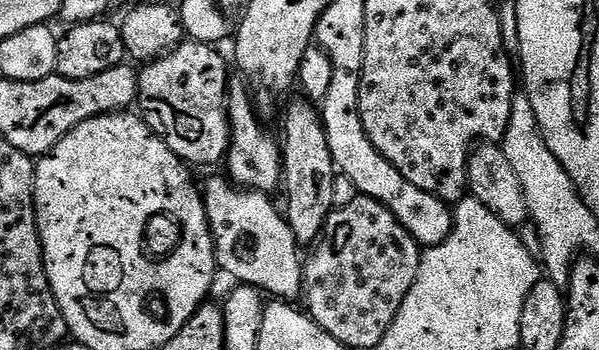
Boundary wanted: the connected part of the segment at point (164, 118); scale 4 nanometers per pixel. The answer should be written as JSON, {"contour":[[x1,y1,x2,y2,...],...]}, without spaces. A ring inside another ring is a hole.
{"contour":[[184,42,179,47,172,48,167,55,150,61,144,67,147,69,138,73,137,108,144,122,166,142,173,154,191,166,215,164,218,160,220,163,226,157,227,144,231,141,231,126,227,122,229,79,227,80,227,64,219,50,210,44]]}

